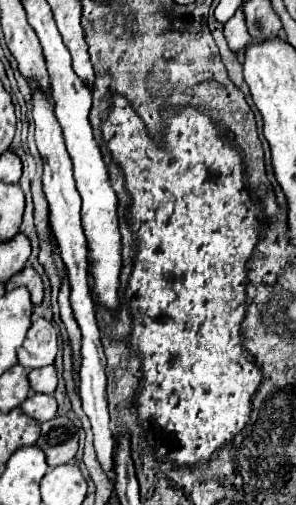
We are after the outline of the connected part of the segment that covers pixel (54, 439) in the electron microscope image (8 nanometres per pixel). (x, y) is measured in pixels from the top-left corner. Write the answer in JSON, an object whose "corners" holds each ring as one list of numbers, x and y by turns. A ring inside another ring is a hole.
{"corners":[[55,417,51,421,41,423,41,437,37,439,37,447,47,455,47,465,57,467,69,463,77,453,79,433,71,419]]}

